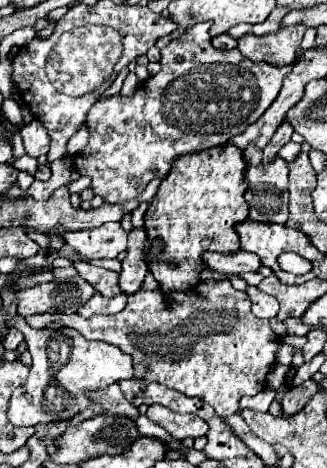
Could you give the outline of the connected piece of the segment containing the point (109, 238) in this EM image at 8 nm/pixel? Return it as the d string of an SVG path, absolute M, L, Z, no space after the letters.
M119 222L103 224L93 230L65 232L65 242L87 260L117 258L127 248L127 232Z

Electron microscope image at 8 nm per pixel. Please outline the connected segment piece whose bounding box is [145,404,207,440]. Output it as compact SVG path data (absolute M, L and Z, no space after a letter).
M159 404L149 406L145 416L151 422L165 428L175 440L199 438L199 436L205 436L205 432L207 432L207 422L201 420L199 416L195 416L195 414L177 414L177 412L171 412L169 408L159 406Z

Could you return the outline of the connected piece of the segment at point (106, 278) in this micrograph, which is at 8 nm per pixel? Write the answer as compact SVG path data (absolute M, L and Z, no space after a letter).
M75 262L73 264L79 272L79 276L83 280L87 280L89 284L93 284L93 288L103 294L105 298L113 298L119 294L119 274L117 272L111 272L111 270L105 270L105 268L97 268L93 264L87 264L87 262Z

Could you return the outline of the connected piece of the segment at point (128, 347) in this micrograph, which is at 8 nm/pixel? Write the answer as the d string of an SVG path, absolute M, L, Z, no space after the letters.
M205 276L197 288L189 292L165 294L161 290L139 290L129 296L127 306L115 316L95 314L85 320L79 314L47 314L47 318L55 324L77 330L87 340L101 340L119 346L133 358L133 374L137 378L165 384L185 396L197 396L211 404L219 416L239 412L239 400L243 396L255 396L265 388L265 376L275 362L275 350L279 346L279 338L269 328L269 320L253 316L251 300L245 292L235 290L229 280L217 282Z

